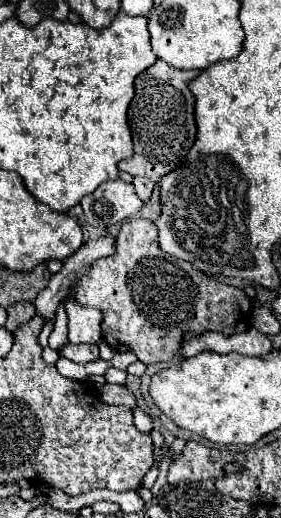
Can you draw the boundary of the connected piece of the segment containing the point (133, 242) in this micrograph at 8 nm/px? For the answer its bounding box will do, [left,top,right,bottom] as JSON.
[75,218,251,364]

